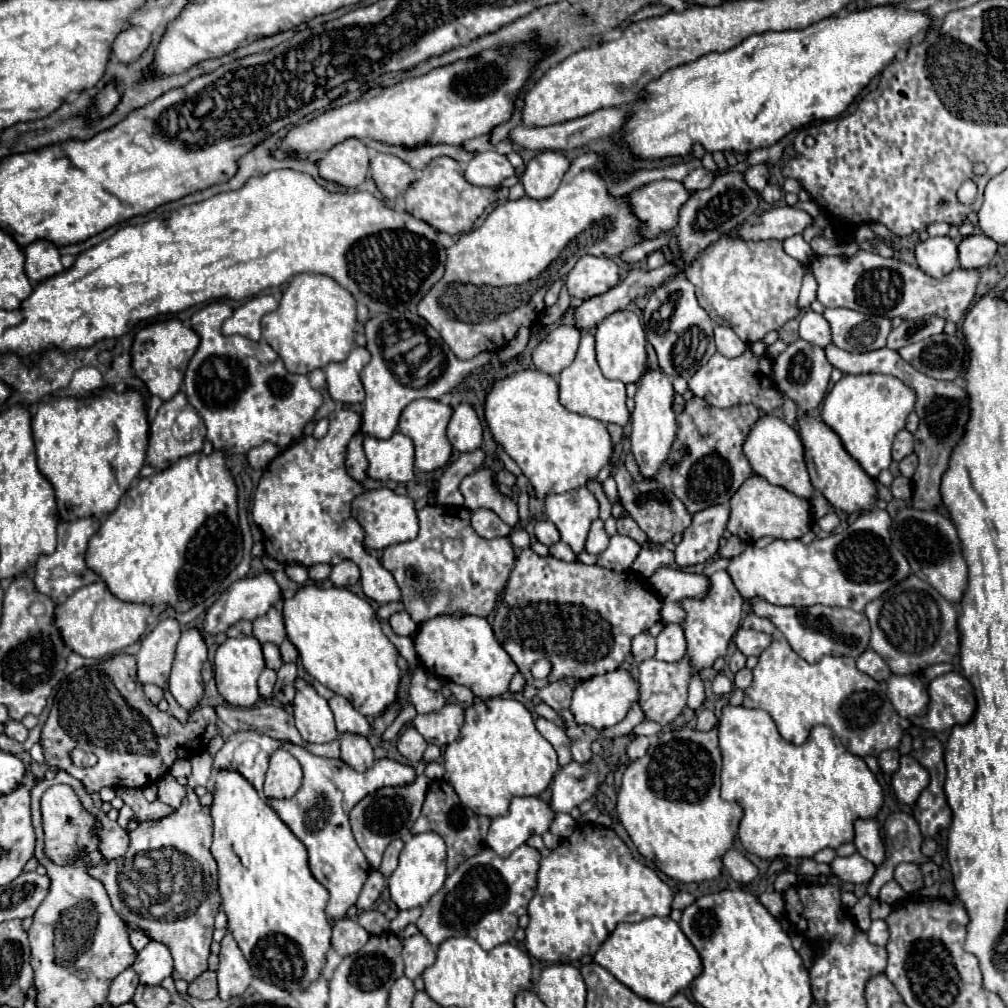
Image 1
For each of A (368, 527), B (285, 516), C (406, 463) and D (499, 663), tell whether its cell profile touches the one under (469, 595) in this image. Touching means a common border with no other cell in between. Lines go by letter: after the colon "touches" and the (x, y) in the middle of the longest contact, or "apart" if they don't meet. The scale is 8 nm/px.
A: touches (409, 539)
B: touches (392, 577)
C: apart
D: touches (453, 612)

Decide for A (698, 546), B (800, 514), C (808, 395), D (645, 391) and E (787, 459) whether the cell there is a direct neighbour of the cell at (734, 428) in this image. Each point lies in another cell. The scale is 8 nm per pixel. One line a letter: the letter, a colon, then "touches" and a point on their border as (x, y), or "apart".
A: touches (710, 505)
B: touches (738, 488)
C: apart
D: touches (670, 446)
E: touches (742, 446)

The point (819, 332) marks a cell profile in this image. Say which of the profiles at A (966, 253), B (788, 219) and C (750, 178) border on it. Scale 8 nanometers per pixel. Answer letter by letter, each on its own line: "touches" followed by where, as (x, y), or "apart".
A: apart
B: apart
C: apart

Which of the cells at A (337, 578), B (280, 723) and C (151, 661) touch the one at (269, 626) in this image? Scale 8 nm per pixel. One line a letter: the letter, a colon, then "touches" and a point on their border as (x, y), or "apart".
A: apart
B: apart
C: apart

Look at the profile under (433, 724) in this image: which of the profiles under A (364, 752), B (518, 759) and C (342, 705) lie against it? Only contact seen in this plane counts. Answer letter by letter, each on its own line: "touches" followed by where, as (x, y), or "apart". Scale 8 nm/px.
A: apart
B: touches (458, 731)
C: apart

